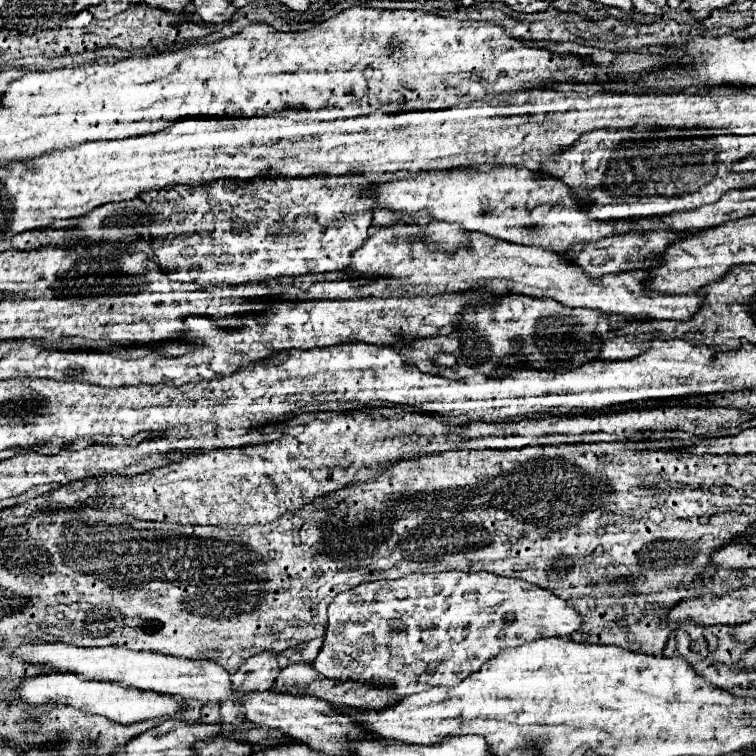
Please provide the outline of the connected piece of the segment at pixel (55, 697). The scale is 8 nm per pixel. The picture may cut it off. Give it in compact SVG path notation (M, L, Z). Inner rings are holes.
M49 673L49 675L25 679L15 691L25 703L33 703L33 705L63 703L75 709L83 709L87 713L105 715L123 725L133 725L137 721L155 719L163 715L177 715L183 711L183 699L179 695L157 695L151 691L123 689L117 683L109 683L109 681L85 681L73 673Z

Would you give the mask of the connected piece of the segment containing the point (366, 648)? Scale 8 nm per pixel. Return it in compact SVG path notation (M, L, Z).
M447 571L435 575L409 573L395 581L363 583L351 591L339 593L335 599L347 599L347 613L345 601L339 601L339 609L329 613L325 643L313 661L313 667L327 679L361 681L373 687L393 687L397 689L397 697L401 701L429 687L459 685L467 675L475 673L485 661L503 649L541 637L569 637L583 627L583 617L571 607L571 603L559 599L549 589L485 571Z

